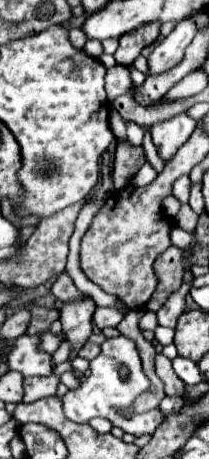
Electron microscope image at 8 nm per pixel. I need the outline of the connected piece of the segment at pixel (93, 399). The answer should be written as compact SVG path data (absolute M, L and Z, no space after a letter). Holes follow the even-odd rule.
M120 335L114 339L106 339L100 345L100 349L102 349L100 355L90 361L90 373L82 379L82 383L76 389L70 389L62 397L64 415L74 423L88 423L92 417L106 417L112 421L114 427L120 427L126 433L132 433L136 437L140 437L144 433L154 433L156 427L160 425L160 421L164 421L164 413L160 409L154 409L154 411L148 411L142 415L138 415L138 413L126 415L126 411L132 407L132 401L140 393L144 393L150 385L148 377L144 375L136 343L132 339ZM120 365L126 365L130 369L130 377L126 381L122 381L118 375Z

